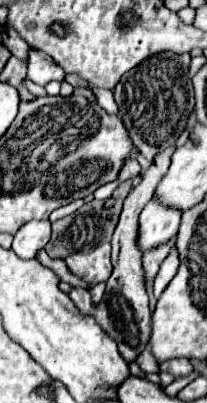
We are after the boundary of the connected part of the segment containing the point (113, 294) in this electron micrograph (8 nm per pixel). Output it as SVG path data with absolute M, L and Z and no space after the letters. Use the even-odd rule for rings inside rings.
M174 145L162 149L162 153L158 153L158 157L154 157L152 165L140 173L142 181L130 189L128 197L124 199L124 209L122 209L122 215L120 215L120 221L116 225L116 231L112 235L112 275L106 283L106 293L102 297L102 301L98 305L94 305L92 301L88 301L88 289L72 289L70 293L70 299L74 301L74 305L86 313L86 315L92 315L96 317L98 325L102 329L106 329L106 333L118 343L118 351L122 353L122 357L126 361L134 361L136 355L140 351L144 351L146 343L148 343L148 335L150 335L150 329L152 329L152 321L150 321L150 309L148 309L148 295L146 295L146 289L144 289L144 273L142 273L142 253L138 251L136 247L136 235L138 235L138 215L140 211L144 209L146 201L152 199L154 195L154 187L158 185L160 177L166 173L168 165L170 165L170 157L172 153L176 151Z

